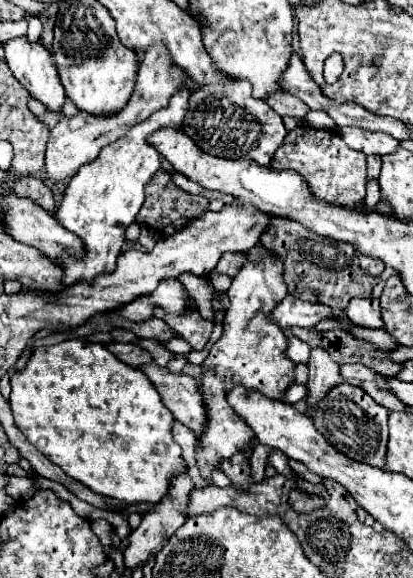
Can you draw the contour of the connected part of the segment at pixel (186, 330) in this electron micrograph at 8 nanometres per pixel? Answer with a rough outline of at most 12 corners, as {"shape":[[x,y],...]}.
{"shape":[[155,311],[175,337],[201,351],[213,333],[213,323],[197,311],[167,315]]}

